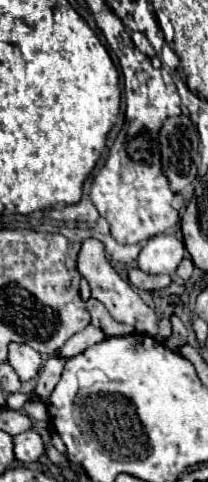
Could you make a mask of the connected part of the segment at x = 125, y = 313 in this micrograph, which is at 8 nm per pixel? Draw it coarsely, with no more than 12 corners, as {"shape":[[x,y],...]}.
{"shape":[[97,238],[81,244],[77,266],[91,296],[117,322],[159,332],[157,314],[105,258]]}

